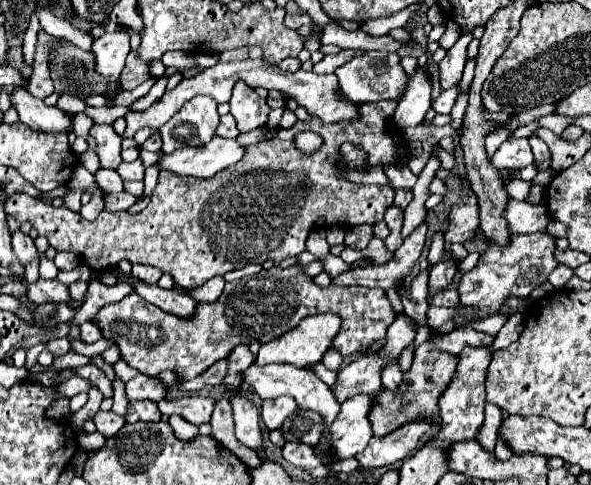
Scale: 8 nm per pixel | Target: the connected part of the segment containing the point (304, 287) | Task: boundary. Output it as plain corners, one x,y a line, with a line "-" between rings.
274,265
252,277
226,283
218,301
198,305
192,321
180,321
180,317
172,317
144,301
138,293
132,293
118,303
104,305
92,317
92,323
100,327
104,339
118,345
122,361
132,369
148,377
156,377
168,369
190,381
212,363
228,357
232,345
248,345
252,341
266,343
294,329
300,319
316,313
336,313
342,317
342,329
336,335
334,347
342,355
364,353
364,349
386,337
386,329
396,319
384,289
334,285
322,289
314,285
312,277
304,275
298,265
288,269

